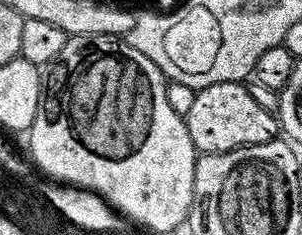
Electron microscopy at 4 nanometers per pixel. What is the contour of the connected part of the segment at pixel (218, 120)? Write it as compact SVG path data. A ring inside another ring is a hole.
M236 80L197 89L196 99L184 119L195 149L202 154L256 146L275 139L280 132L275 113L264 110L264 106L252 98L249 87Z

